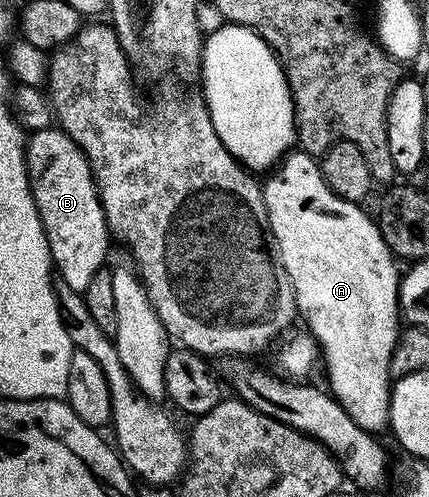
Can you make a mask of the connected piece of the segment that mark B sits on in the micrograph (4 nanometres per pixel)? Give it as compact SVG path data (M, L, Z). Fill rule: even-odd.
M57 126L44 128L28 137L25 165L56 271L71 290L83 294L91 278L95 278L99 269L106 267L105 259L109 256L111 241L91 166L80 146Z

